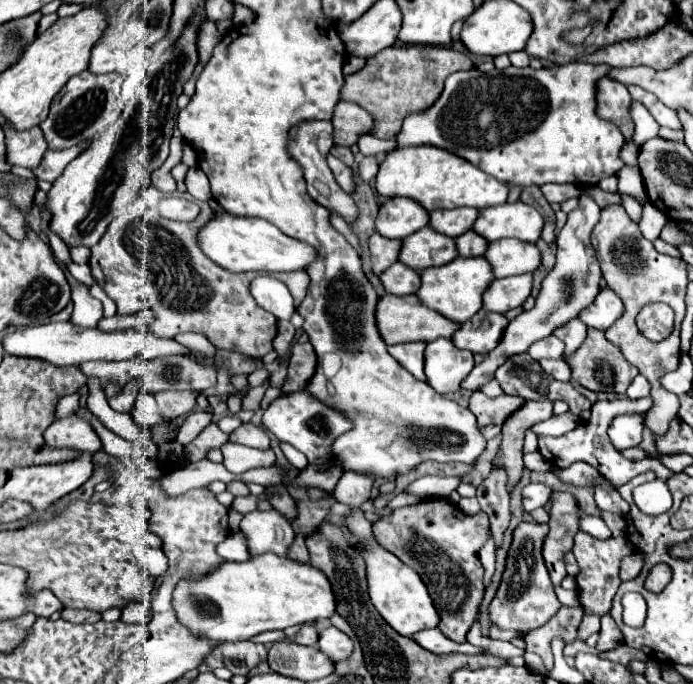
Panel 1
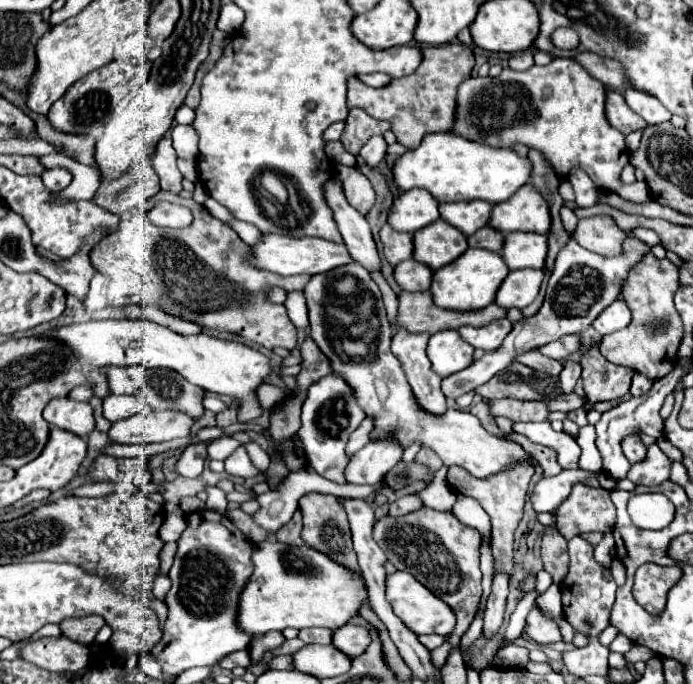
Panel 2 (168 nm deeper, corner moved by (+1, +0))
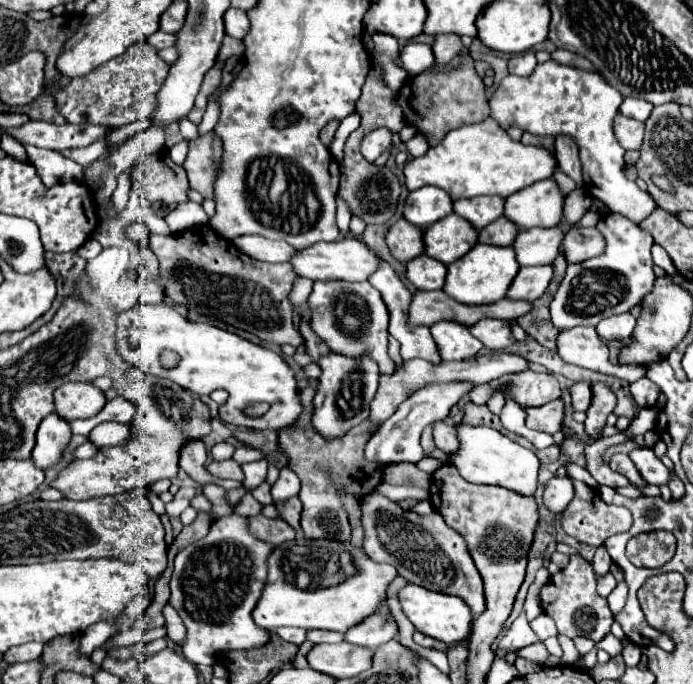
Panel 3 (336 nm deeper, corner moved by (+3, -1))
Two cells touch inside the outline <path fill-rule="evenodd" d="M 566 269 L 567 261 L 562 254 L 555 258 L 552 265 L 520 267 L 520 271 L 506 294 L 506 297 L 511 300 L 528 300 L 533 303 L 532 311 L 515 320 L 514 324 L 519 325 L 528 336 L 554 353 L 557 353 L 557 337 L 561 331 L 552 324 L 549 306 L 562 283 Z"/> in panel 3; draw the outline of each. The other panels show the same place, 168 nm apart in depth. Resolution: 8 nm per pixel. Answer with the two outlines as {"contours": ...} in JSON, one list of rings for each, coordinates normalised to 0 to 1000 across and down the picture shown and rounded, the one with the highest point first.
{"contours":[[[[810,371],[801,377],[797,389],[798,406],[791,421],[779,436],[769,442],[768,455],[743,468],[742,474],[756,481],[756,485],[771,494],[776,503],[795,515],[804,516],[804,493],[810,484],[797,474],[792,447],[807,423],[808,414],[811,414],[818,393],[815,374]]],[[[797,387],[750,390],[730,434],[737,439],[762,439],[769,443],[785,430],[797,406]]]]}

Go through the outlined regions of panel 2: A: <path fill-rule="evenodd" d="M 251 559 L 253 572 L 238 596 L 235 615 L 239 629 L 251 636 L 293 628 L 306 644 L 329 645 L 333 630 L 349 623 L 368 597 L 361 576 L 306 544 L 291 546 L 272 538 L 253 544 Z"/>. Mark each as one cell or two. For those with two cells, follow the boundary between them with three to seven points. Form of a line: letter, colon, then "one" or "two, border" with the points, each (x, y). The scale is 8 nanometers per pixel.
A: two, border (299, 630), (310, 626), (322, 626), (332, 630)

